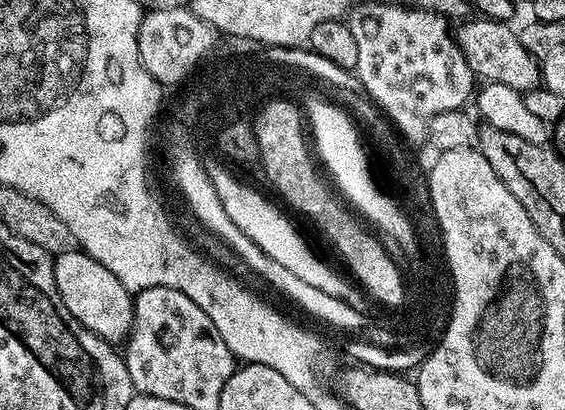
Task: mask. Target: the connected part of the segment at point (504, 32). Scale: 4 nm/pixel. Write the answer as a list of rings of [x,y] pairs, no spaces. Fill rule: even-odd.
[[[471,17],[458,24],[454,32],[469,69],[480,80],[489,83],[509,85],[509,89],[517,89],[521,92],[535,90],[541,83],[541,63],[535,56],[521,45],[516,28],[498,19],[485,19]],[[459,27],[459,31],[458,31]]]

